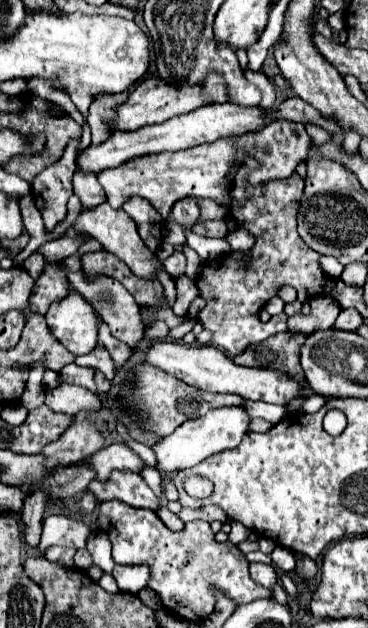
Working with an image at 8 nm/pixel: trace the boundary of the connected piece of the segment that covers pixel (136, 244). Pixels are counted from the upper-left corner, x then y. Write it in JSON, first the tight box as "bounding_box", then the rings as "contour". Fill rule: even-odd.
{"bounding_box":[71,202,159,278],"contour":[[[107,202],[99,204],[99,208],[81,208],[81,212],[79,212],[79,216],[77,216],[77,220],[73,222],[71,228],[79,234],[87,234],[87,236],[95,238],[107,252],[121,258],[131,268],[133,274],[137,274],[141,278],[155,276],[155,266],[159,262],[151,254],[151,250],[147,250],[147,246],[143,244],[143,240],[137,234],[135,222],[123,210],[113,210]]]}

